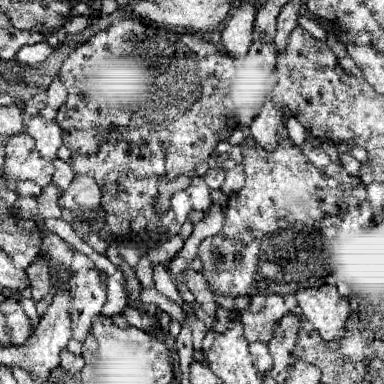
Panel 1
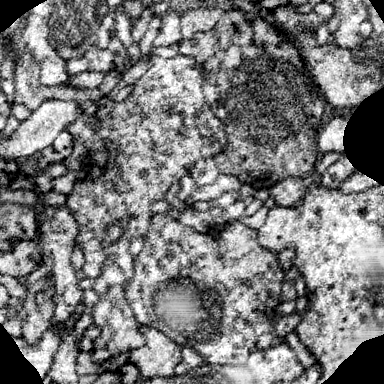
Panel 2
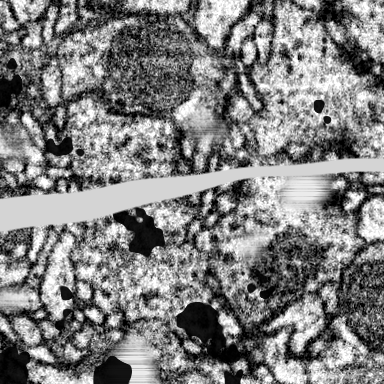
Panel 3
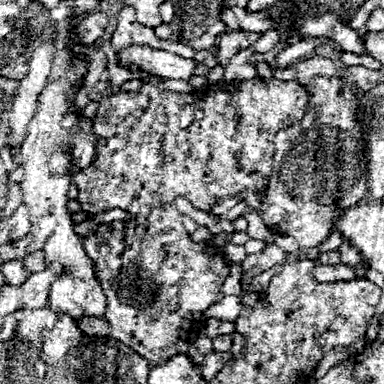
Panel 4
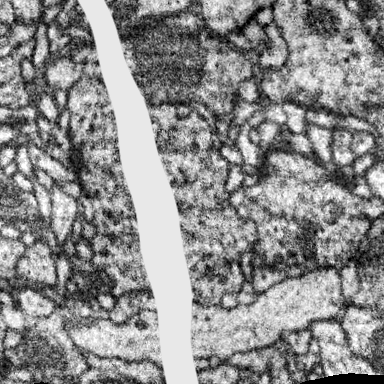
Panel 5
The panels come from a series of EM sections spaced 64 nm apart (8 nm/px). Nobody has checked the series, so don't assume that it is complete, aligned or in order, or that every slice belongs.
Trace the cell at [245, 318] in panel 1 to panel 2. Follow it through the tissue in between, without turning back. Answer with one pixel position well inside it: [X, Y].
[120, 332]

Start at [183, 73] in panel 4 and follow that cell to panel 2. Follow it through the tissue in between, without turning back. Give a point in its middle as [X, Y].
[38, 131]

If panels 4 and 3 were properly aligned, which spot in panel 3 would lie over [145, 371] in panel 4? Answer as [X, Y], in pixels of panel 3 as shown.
[367, 247]

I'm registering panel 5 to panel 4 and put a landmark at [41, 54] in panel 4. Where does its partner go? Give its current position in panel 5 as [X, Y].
[63, 352]

